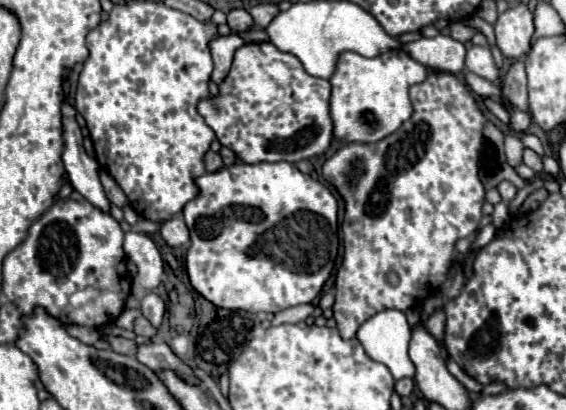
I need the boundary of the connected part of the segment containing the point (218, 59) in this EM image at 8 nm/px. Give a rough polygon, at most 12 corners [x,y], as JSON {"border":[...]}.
{"border":[[235,32],[209,42],[211,80],[227,76],[233,54],[245,40]]}

